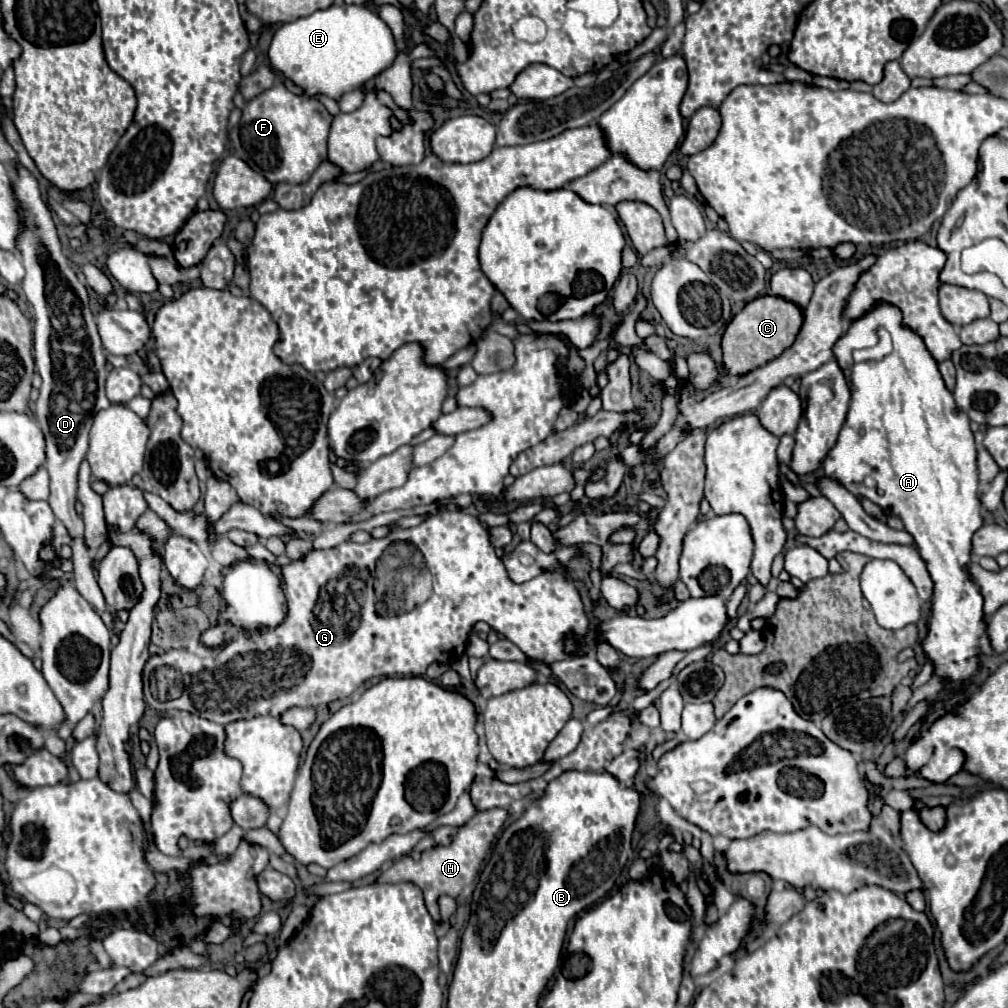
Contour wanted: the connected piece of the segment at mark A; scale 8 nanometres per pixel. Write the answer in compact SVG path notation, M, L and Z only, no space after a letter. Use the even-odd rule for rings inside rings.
M875 306L875 310L867 314L867 318L851 322L847 334L843 334L835 342L833 354L847 378L851 404L837 444L831 448L823 462L823 472L827 478L845 486L851 494L869 498L883 510L889 510L903 520L905 530L915 538L915 544L923 560L927 562L929 574L935 582L929 634L923 642L923 648L929 660L935 662L935 672L939 676L949 682L967 682L981 666L979 656L993 652L983 622L983 596L977 584L969 578L967 570L967 562L971 558L971 536L983 526L981 500L977 496L979 474L975 462L975 440L969 428L967 414L963 414L963 410L955 406L953 394L943 382L935 358L931 358L931 352L927 350L927 346L923 346L923 338L919 338L919 334L915 334L913 330L907 330L901 320L903 316L897 306ZM877 328L885 328L891 334L893 352L887 354L883 360L853 362L851 352L855 348L867 348L877 342ZM865 476L875 478L877 486L867 488L863 484Z

